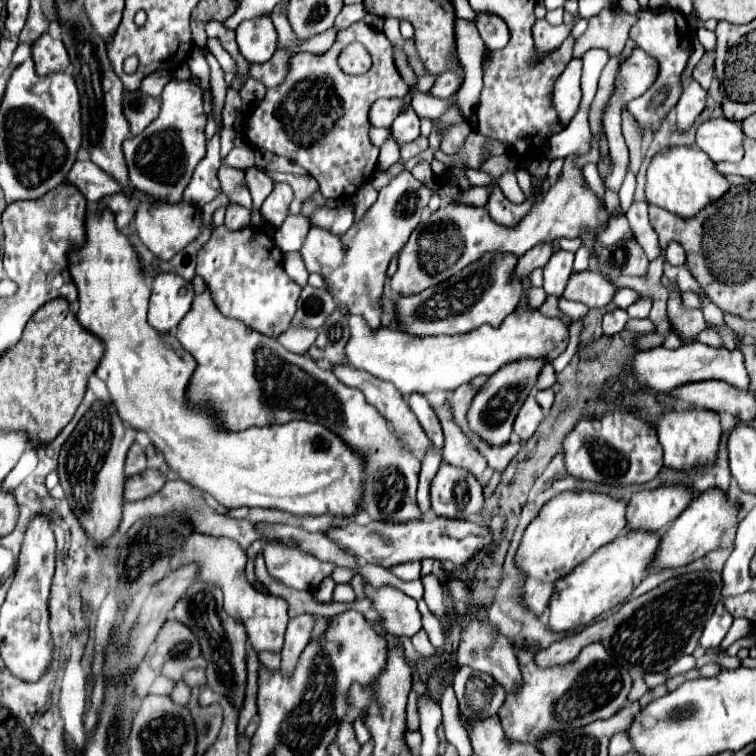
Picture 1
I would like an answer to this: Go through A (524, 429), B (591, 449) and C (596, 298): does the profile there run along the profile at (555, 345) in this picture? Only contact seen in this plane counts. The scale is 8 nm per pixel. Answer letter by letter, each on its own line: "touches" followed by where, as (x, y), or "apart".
A: apart
B: apart
C: apart

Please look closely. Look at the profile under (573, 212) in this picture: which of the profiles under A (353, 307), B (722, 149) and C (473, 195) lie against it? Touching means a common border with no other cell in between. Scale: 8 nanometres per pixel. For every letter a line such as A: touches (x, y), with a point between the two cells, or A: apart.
A: touches (408, 237)
B: apart
C: touches (470, 204)

